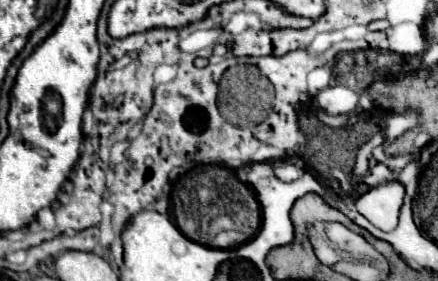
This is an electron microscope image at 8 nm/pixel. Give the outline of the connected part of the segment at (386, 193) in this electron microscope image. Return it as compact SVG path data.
M398 180L370 188L356 200L358 212L370 220L376 228L390 232L398 224L398 214L404 202L404 184Z

